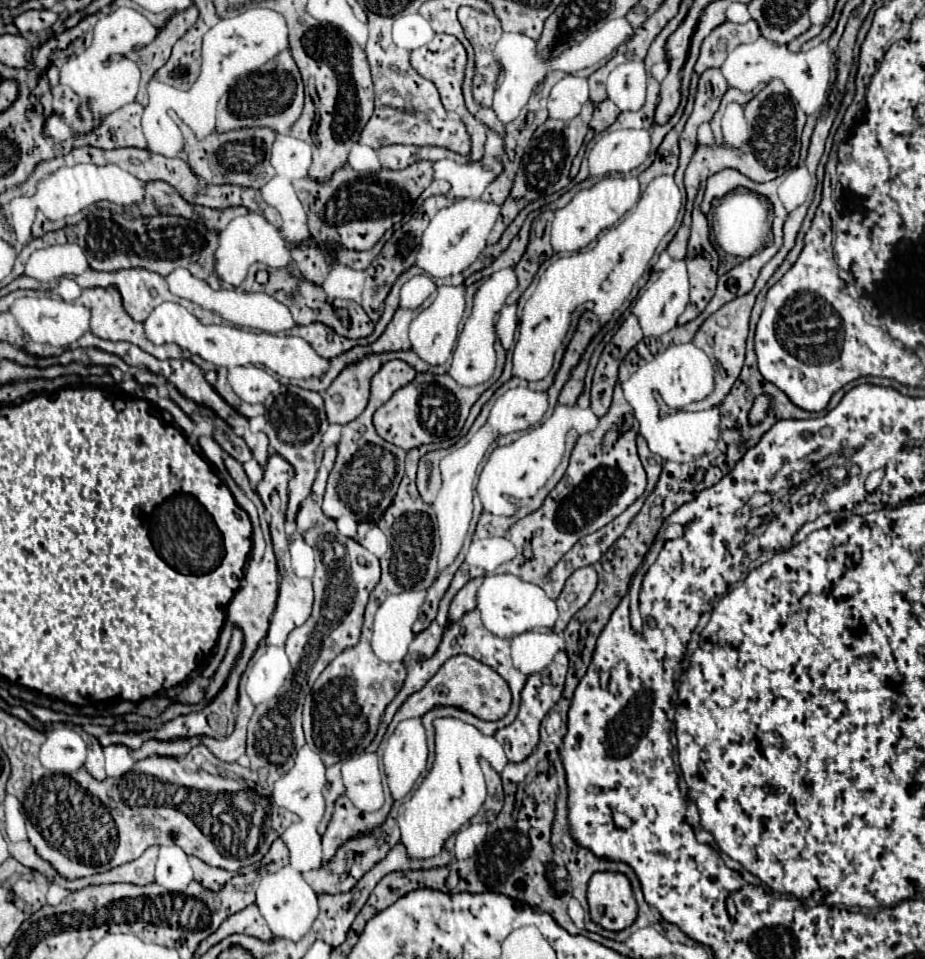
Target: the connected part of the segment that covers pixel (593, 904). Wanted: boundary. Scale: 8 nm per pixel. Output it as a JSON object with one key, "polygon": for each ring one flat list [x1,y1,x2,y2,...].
{"polygon":[[594,874,588,882,588,906,592,922,612,932,632,926,638,916,636,900,624,874]]}

